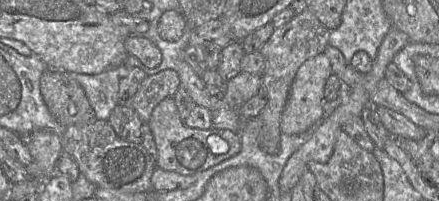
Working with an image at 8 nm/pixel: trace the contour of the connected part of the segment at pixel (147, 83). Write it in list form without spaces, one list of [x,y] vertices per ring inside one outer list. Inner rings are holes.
[[[165,69],[147,75],[141,82],[130,106],[143,123],[148,123],[153,109],[165,98],[173,97],[180,87],[177,71]]]

